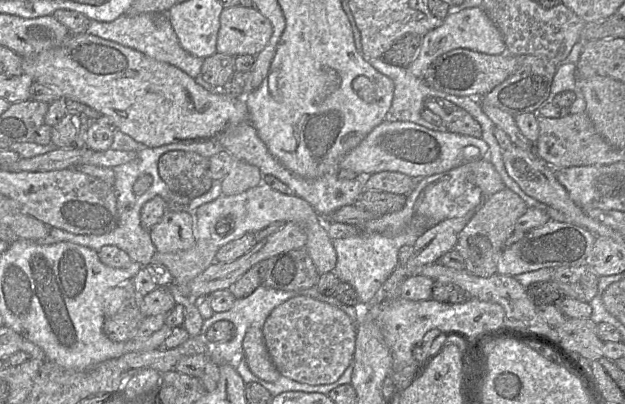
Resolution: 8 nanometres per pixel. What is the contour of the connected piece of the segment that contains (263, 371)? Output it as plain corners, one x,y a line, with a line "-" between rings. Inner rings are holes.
250,327
243,339
244,356
250,371
258,378
275,382
282,376
268,353
262,329

